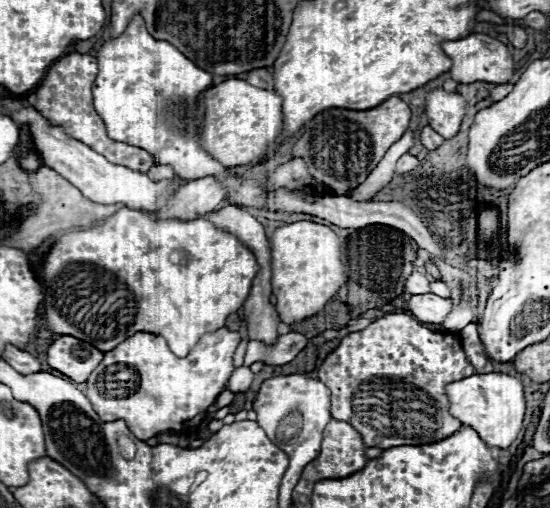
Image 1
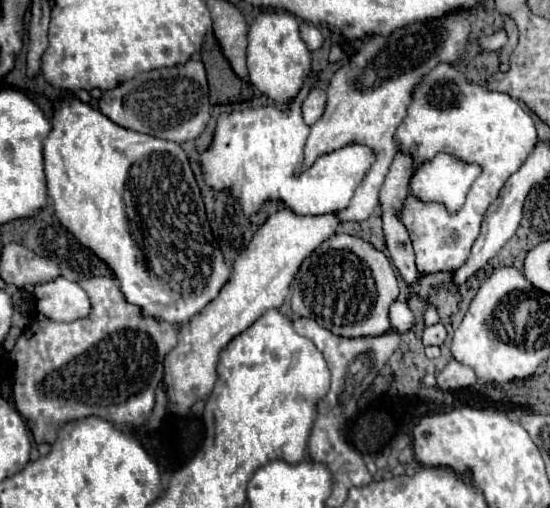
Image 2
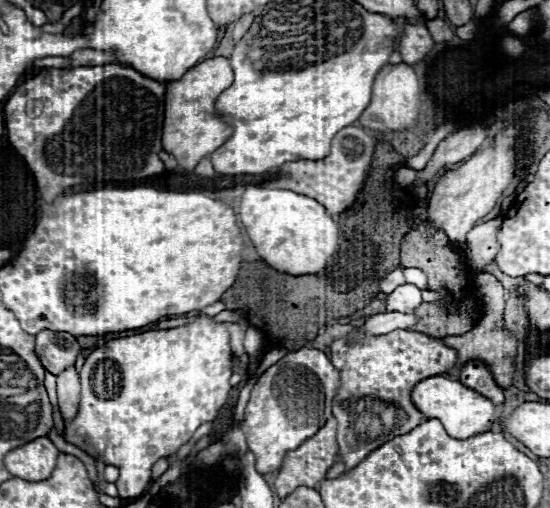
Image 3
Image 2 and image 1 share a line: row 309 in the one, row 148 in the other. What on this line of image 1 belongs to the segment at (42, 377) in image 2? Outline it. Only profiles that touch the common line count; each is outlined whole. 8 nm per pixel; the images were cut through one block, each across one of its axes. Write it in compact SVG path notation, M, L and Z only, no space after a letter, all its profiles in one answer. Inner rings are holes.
M72 52L64 58L60 58L46 72L44 80L28 94L28 102L36 110L40 110L42 116L46 116L50 120L50 124L62 126L72 138L84 142L86 146L90 146L98 154L106 156L106 160L112 160L114 164L122 164L122 166L136 170L136 172L148 172L150 166L154 166L154 158L146 150L136 148L136 146L128 146L122 142L114 142L108 138L104 122L92 106L92 92L90 90L92 90L96 74L98 74L98 66L96 66L94 56Z

